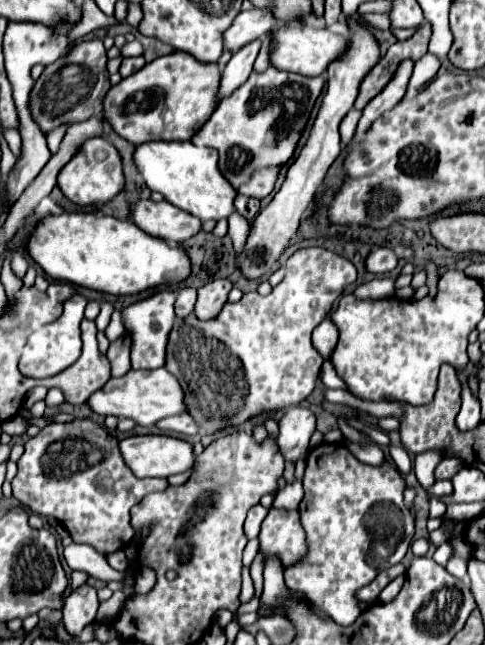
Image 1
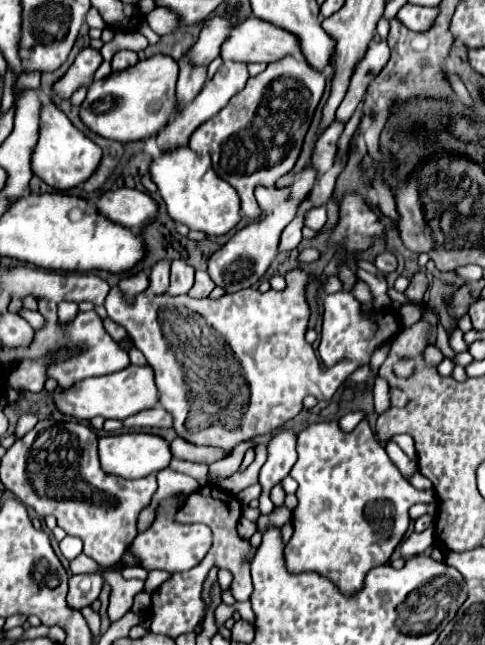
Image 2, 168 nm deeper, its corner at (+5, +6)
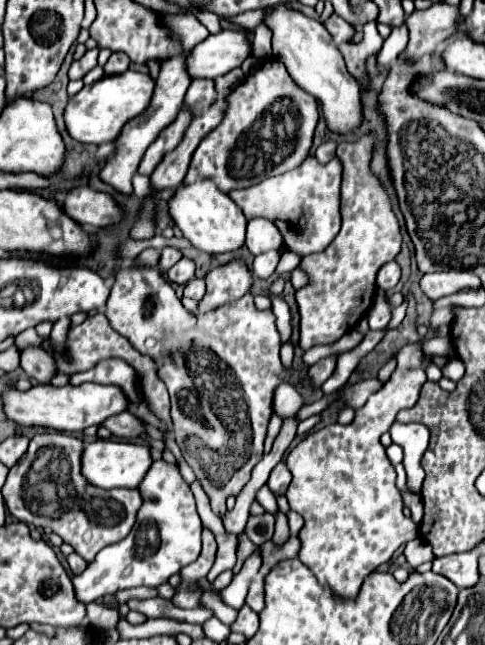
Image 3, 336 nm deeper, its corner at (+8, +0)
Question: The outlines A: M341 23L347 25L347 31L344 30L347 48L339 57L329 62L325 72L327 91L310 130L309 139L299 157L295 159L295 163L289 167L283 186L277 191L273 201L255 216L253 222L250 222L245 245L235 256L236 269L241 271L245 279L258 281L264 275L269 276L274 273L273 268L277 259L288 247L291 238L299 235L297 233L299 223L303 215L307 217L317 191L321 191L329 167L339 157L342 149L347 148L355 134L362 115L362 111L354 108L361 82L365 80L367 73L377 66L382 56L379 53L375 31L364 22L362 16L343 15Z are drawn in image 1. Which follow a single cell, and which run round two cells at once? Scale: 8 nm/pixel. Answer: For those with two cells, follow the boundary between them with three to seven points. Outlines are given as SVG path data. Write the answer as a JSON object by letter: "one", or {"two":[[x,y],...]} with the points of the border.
{"A":{"two":[[353,108],[340,120],[338,126],[339,145],[342,148]]}}

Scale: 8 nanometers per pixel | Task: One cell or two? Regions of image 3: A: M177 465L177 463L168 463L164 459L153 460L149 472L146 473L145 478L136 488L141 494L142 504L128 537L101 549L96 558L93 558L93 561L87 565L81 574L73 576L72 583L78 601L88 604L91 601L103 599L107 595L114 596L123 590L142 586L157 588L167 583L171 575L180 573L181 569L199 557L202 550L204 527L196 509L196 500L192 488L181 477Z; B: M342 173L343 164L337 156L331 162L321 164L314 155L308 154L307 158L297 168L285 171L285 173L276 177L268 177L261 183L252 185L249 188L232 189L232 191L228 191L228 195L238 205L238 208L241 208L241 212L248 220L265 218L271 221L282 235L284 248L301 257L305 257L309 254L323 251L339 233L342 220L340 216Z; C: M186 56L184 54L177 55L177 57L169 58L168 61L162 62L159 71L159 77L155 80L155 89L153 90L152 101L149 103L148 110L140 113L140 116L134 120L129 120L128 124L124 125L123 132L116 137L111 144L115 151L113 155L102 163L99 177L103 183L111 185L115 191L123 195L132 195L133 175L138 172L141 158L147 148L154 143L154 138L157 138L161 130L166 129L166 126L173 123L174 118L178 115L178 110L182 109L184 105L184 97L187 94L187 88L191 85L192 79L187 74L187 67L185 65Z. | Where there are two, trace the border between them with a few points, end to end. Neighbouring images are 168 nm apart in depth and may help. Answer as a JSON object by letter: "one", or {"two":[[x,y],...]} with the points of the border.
{"A":"one","B":"one","C":"one"}

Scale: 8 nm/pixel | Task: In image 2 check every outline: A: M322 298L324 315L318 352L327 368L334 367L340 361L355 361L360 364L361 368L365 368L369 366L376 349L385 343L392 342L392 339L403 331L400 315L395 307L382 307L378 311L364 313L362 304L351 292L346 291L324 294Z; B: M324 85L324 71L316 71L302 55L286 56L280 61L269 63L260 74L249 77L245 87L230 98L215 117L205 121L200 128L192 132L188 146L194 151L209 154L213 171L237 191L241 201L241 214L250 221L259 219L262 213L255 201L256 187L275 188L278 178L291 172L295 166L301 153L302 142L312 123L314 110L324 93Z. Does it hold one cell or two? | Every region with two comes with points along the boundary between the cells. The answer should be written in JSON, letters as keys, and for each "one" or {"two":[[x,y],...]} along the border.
{"A":"one","B":"one"}

